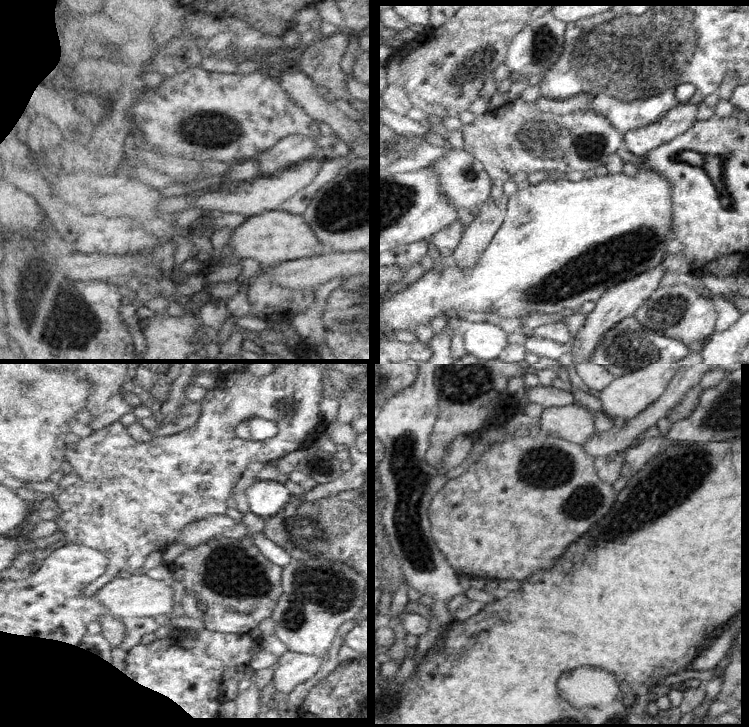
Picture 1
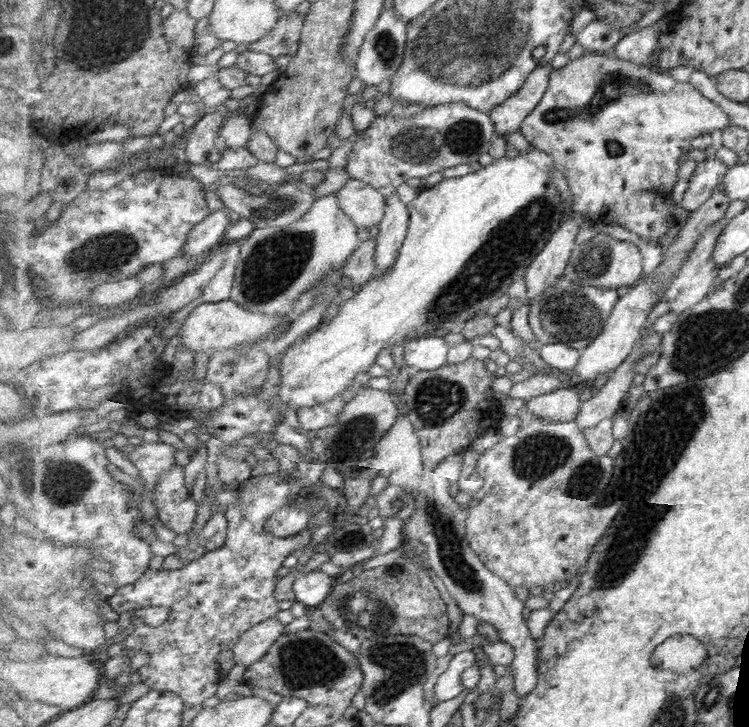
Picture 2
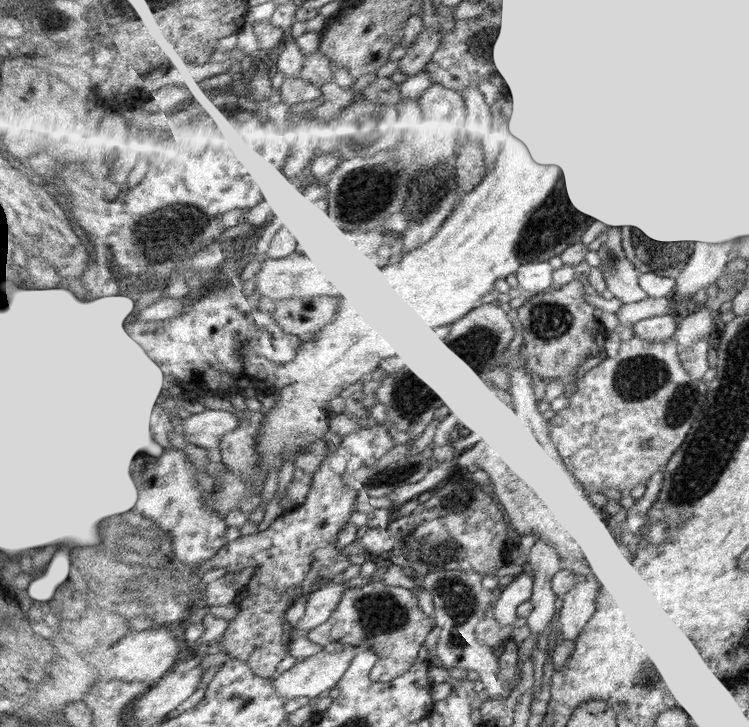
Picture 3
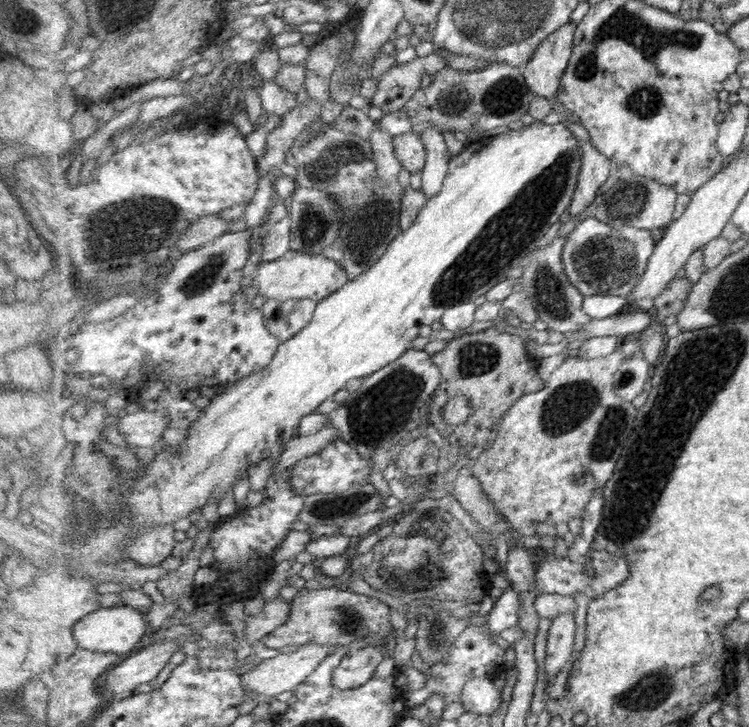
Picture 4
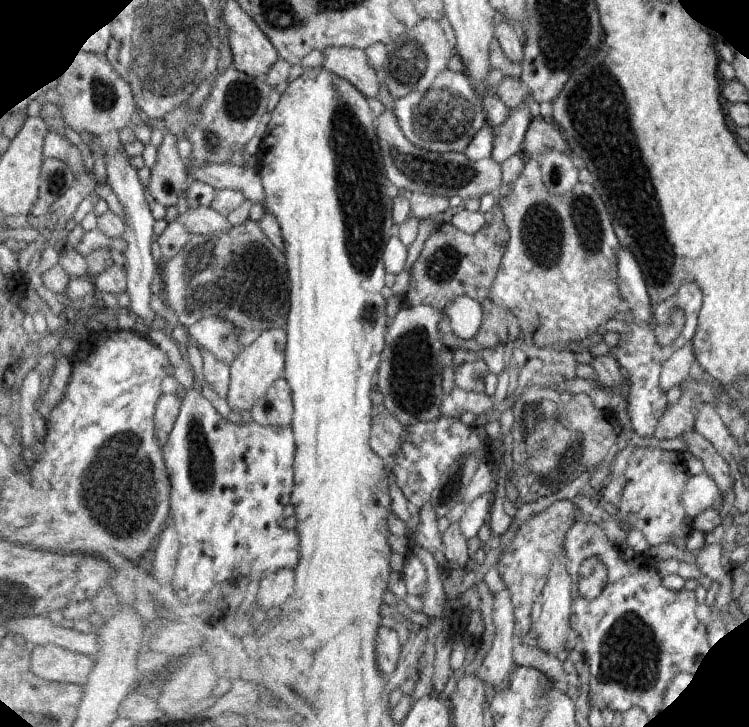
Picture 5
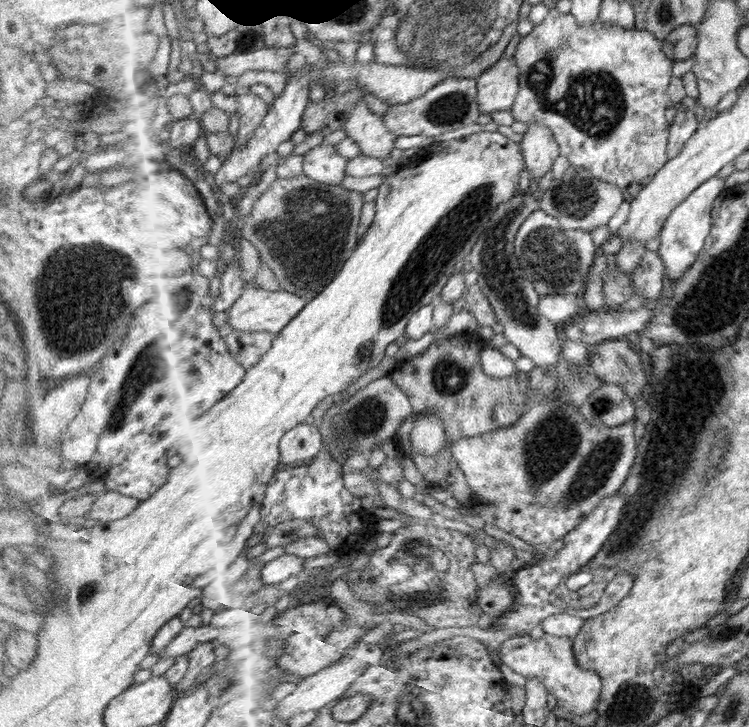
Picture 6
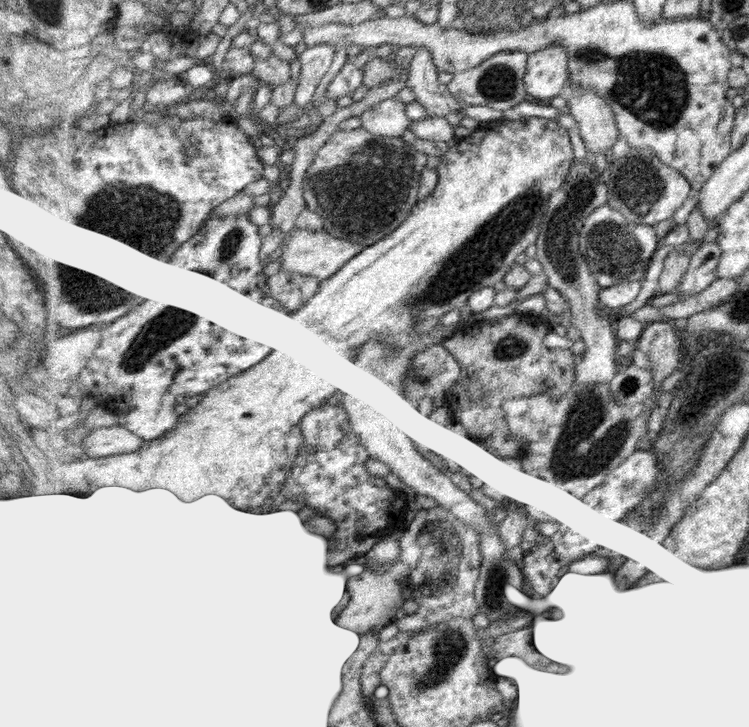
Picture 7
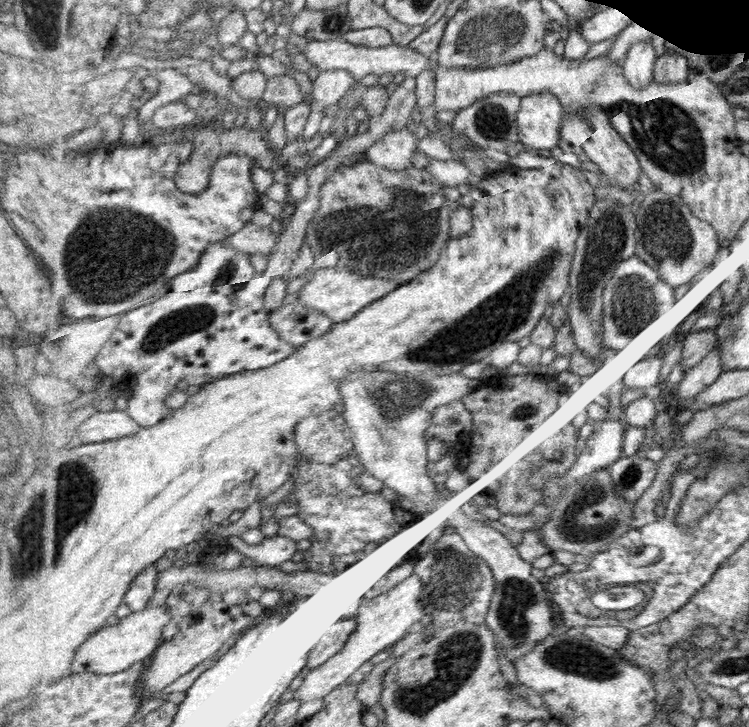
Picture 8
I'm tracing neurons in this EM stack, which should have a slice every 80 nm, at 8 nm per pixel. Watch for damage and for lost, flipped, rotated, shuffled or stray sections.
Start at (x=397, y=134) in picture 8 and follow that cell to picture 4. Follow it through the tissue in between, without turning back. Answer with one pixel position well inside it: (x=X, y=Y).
(x=389, y=168)

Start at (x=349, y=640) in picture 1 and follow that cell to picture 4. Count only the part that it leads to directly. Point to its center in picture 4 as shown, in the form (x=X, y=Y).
(x=503, y=614)

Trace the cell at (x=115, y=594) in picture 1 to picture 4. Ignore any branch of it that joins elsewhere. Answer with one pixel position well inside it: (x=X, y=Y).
(x=282, y=675)

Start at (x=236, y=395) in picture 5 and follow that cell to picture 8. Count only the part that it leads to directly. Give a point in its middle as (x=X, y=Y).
(x=336, y=291)

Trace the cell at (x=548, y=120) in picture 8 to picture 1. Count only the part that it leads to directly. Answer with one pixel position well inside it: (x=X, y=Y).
(x=681, y=120)

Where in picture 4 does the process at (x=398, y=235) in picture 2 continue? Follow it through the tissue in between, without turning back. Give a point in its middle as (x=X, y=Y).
(x=434, y=176)

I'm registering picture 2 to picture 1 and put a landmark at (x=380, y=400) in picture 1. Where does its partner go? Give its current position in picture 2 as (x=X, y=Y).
(x=363, y=446)

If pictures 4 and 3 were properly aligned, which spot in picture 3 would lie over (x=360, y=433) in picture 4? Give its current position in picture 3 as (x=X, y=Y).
(x=403, y=408)

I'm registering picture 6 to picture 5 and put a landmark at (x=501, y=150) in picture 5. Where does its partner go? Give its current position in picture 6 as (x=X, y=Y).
(x=571, y=332)

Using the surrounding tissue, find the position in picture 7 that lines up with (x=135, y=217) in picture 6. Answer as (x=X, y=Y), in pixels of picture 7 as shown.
(x=182, y=159)

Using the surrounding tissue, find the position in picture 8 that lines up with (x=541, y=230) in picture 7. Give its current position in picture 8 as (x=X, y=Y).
(x=572, y=282)

